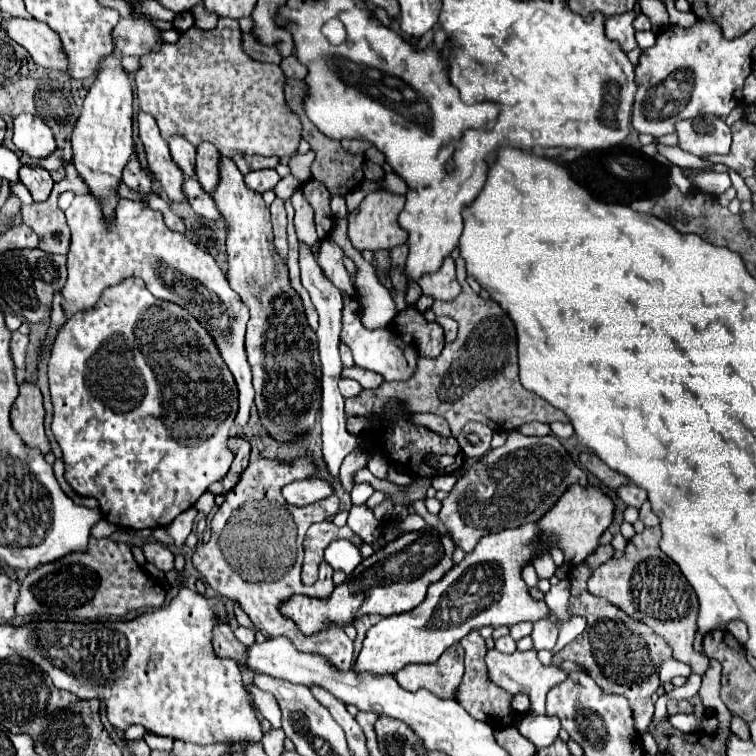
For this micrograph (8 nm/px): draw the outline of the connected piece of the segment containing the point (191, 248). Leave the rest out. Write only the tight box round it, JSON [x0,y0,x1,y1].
[60,196,254,426]

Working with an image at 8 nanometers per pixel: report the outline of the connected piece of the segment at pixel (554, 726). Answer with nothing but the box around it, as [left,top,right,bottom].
[518,714,560,750]

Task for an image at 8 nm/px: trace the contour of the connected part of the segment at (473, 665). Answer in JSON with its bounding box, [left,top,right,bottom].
[454,630,518,728]

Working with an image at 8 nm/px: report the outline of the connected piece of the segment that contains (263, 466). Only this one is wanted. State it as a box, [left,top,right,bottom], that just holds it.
[192,458,352,670]

